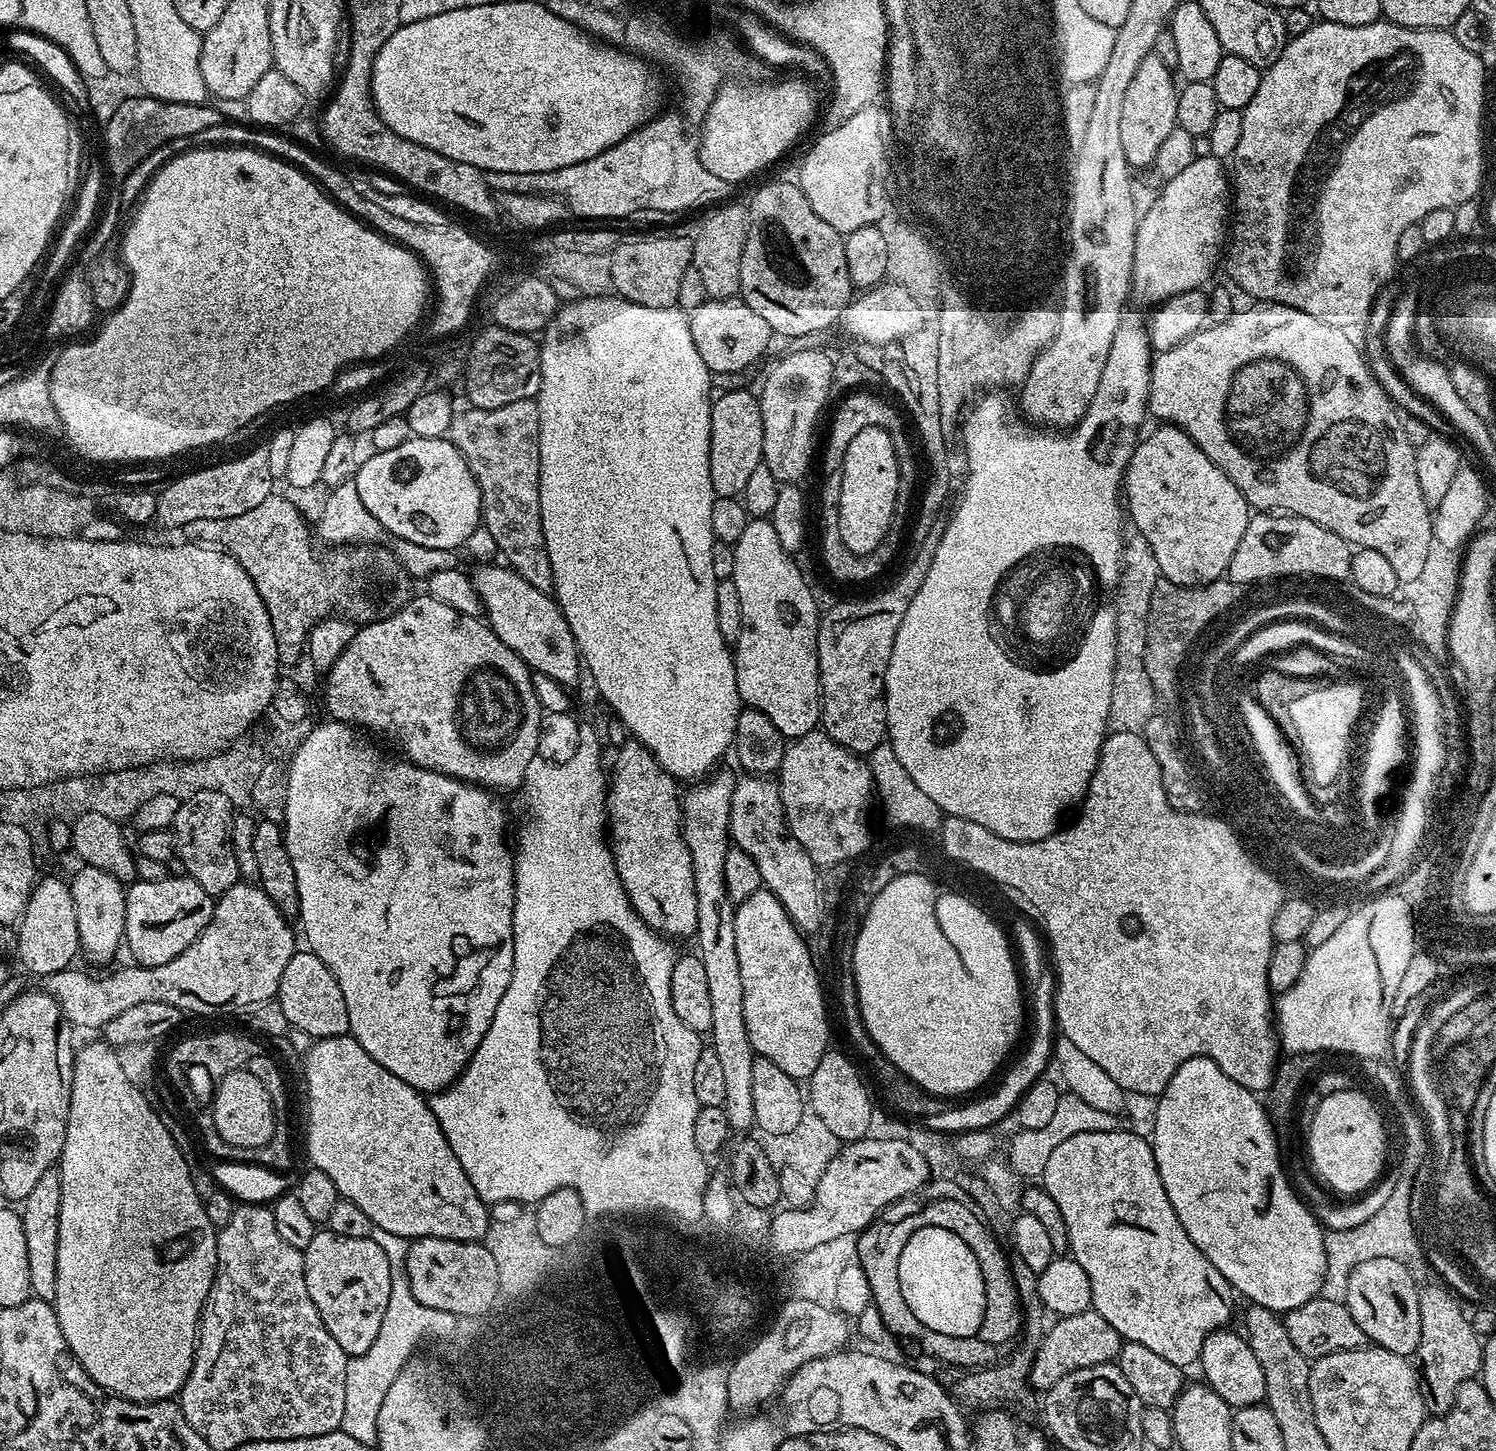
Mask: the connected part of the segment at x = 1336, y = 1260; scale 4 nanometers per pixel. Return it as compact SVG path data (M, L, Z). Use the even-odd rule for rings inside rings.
M1398 1178L1391 1197L1387 1199L1382 1209L1364 1224L1340 1231L1328 1230L1325 1233L1324 1249L1327 1264L1321 1288L1321 1295L1325 1299L1337 1299L1338 1285L1341 1280L1347 1277L1356 1263L1369 1260L1371 1257L1395 1257L1414 1272L1419 1271L1422 1266L1425 1267L1425 1254L1413 1216L1411 1216L1411 1196L1415 1187L1415 1181L1404 1181Z

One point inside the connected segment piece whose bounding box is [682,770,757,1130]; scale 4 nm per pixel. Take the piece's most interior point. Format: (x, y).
(706, 807)

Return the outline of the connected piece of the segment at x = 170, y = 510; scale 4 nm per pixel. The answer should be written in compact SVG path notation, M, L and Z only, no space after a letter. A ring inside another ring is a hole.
M260 446L260 448L252 448L245 456L236 456L233 460L224 460L221 464L212 464L209 468L196 468L193 472L188 472L185 476L180 476L177 480L172 480L164 489L159 489L156 492L156 518L155 523L161 524L164 528L176 528L176 530L182 530L186 526L186 522L198 522L202 518L234 518L238 514L246 514L246 510L254 510L254 506L259 506L260 503L266 502L266 498L273 495L274 481L270 474L270 454L267 447Z

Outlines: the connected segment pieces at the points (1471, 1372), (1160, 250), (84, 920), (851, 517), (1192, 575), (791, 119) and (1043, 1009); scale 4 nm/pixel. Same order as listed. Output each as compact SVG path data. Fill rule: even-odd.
M1437 1283L1423 1285L1418 1294L1418 1318L1422 1322L1422 1330L1414 1356L1418 1361L1427 1407L1439 1414L1454 1406L1458 1386L1473 1379L1480 1370L1476 1367L1478 1341L1468 1329L1468 1315L1462 1313L1460 1301L1455 1299L1453 1293L1443 1283Z
M1207 156L1206 158L1196 158L1194 162L1190 162L1190 166L1186 166L1188 172L1188 198L1184 194L1180 194L1182 190L1178 190L1178 194L1166 194L1166 189L1161 187L1159 192L1162 198L1154 198L1148 209L1143 209L1142 215L1139 217L1138 223L1142 225L1142 230L1150 230L1144 232L1148 234L1146 238L1146 254L1142 254L1138 260L1144 264L1146 272L1148 272L1148 290L1158 298L1152 298L1152 306L1159 305L1161 302L1171 300L1173 296L1182 294L1183 292L1197 291L1212 276L1212 271L1216 268L1216 259L1221 259L1222 249L1226 244L1226 225L1230 220L1230 176L1226 171L1225 165L1217 160L1215 156Z
M87 866L77 867L77 872L70 876L70 887L74 898L75 913L78 914L78 938L83 955L88 955L92 960L108 960L116 952L116 947L121 947L126 926L126 891L114 874L106 874L106 870L98 870Z
M878 426L859 431L846 447L838 477L839 504L834 513L836 533L842 542L846 542L846 551L870 554L886 537L898 491L898 458L890 434Z
M1174 426L1174 444L1148 444L1149 436L1145 435L1136 445L1131 462L1134 464L1132 490L1127 497L1132 511L1143 506L1148 490L1148 514L1135 517L1138 530L1150 542L1150 550L1154 550L1154 558L1158 558L1161 577L1175 584L1187 581L1195 585L1219 580L1227 573L1230 558L1234 558L1234 550L1238 550L1238 542L1242 542L1242 534L1246 534L1250 506L1246 498L1230 482L1230 478L1192 441L1183 429Z
M800 78L794 84L778 84L772 88L741 88L735 82L725 82L718 90L700 129L700 161L720 180L735 182L752 176L772 164L808 127L816 116L816 96L809 81Z
M1055 975L1040 976L1040 984L1024 984L1030 998L1030 1024L1032 1030L1026 1042L1026 1046L1007 1070L1001 1081L997 1081L996 1096L980 1104L980 1127L989 1128L997 1125L1004 1116L1010 1116L1015 1111L1017 1102L1024 1096L1025 1090L1047 1071L1047 1066L1055 1047L1056 1023L1055 1023Z

